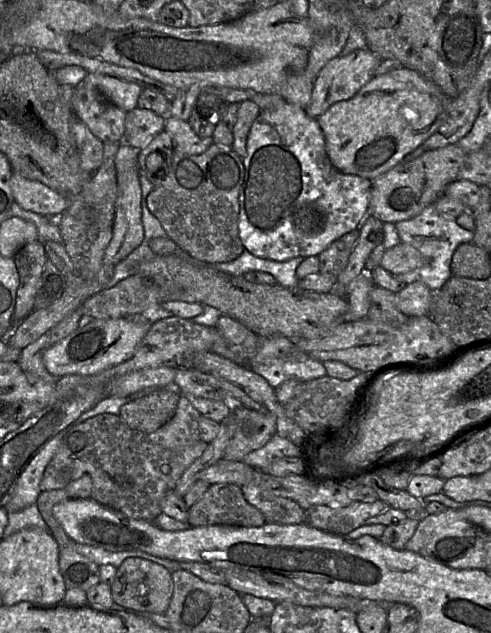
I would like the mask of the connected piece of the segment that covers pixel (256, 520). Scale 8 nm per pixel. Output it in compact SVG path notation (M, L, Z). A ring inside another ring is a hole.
M229 483L212 484L189 508L191 527L216 524L260 527L266 523L264 515L247 502L241 487Z

